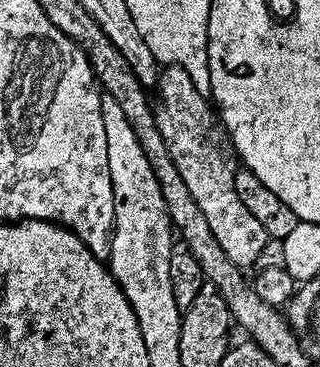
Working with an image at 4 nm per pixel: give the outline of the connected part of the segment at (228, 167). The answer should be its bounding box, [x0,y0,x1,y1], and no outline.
[160,66,269,269]

